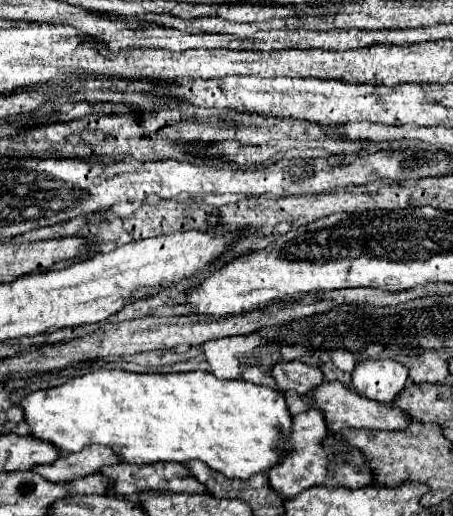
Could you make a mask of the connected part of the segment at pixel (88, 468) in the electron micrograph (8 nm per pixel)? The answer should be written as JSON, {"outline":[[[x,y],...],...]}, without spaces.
{"outline":[[[87,446],[77,454],[61,454],[53,464],[35,466],[33,470],[51,482],[71,482],[89,474],[99,474],[103,466],[121,464],[123,458],[109,446]]]}

